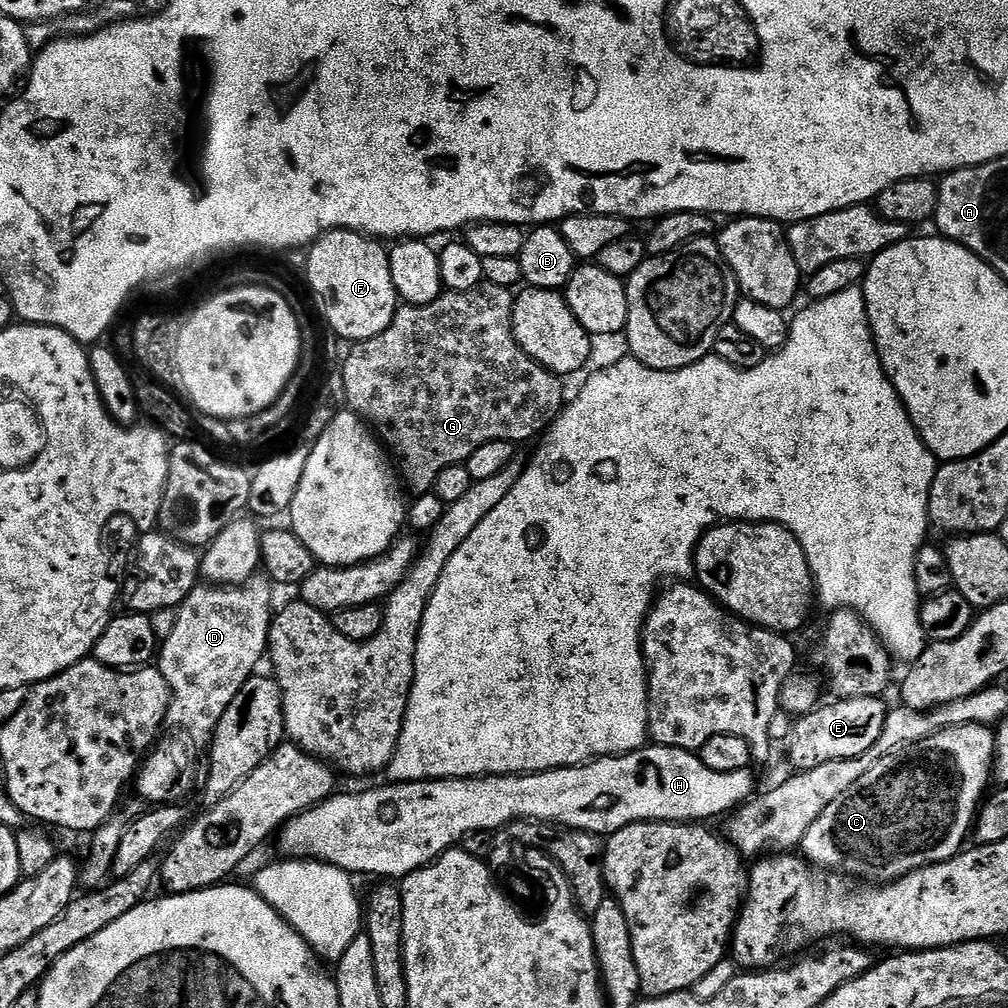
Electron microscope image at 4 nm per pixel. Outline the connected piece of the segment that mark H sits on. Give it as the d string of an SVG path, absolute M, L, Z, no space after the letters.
M645 746L637 752L628 752L625 756L606 756L597 758L586 764L578 764L574 768L552 768L548 772L530 772L523 776L472 776L468 780L415 780L409 784L399 782L385 783L385 788L372 788L369 792L352 792L349 796L337 794L321 804L293 816L278 833L280 840L280 856L294 860L318 860L321 864L332 864L349 874L365 872L368 876L380 876L376 878L403 878L424 868L443 854L463 841L471 832L495 833L502 830L507 824L515 824L517 820L534 820L541 824L554 824L562 828L571 828L574 832L591 832L593 836L607 837L613 832L622 830L631 824L647 824L649 822L712 822L715 816L723 817L731 814L737 808L748 803L754 795L752 789L752 776L748 768L734 770L730 774L718 774L718 770L710 770L699 758L695 751L687 752L681 748L662 748L659 746Z

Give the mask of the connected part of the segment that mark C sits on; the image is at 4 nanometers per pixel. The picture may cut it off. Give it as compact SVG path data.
M967 724L936 732L930 738L882 758L874 770L862 774L842 798L834 798L834 802L822 810L818 822L806 830L803 859L820 870L848 878L857 876L860 879L857 881L868 886L887 886L919 868L953 860L965 847L964 839L969 839L974 827L978 805L989 791L995 753L995 731L982 724Z

